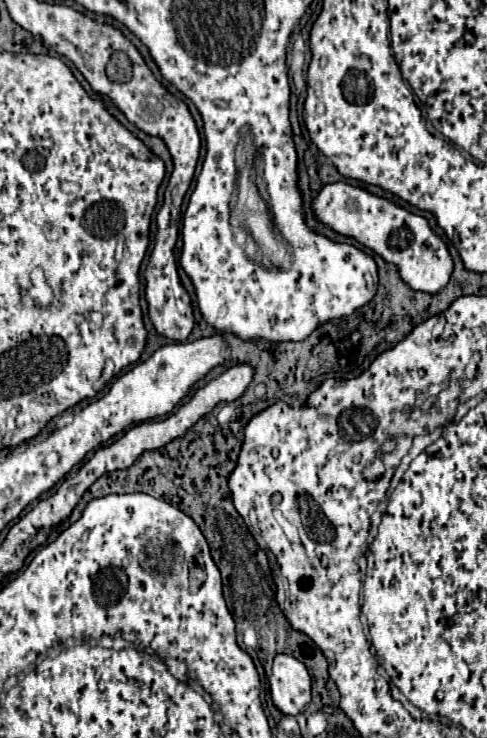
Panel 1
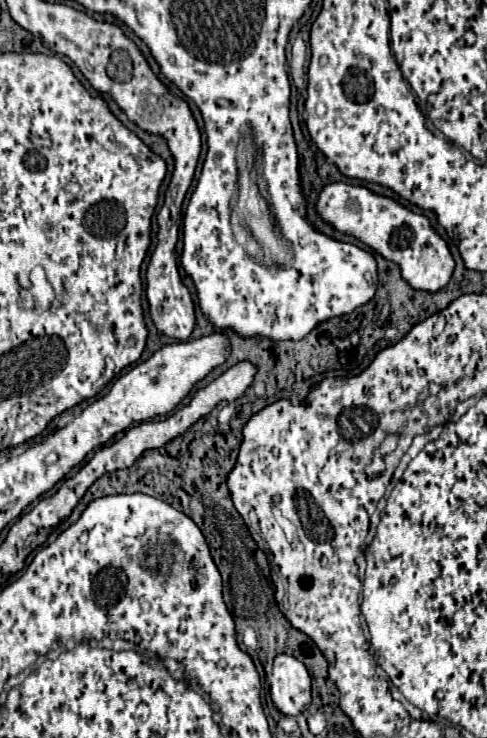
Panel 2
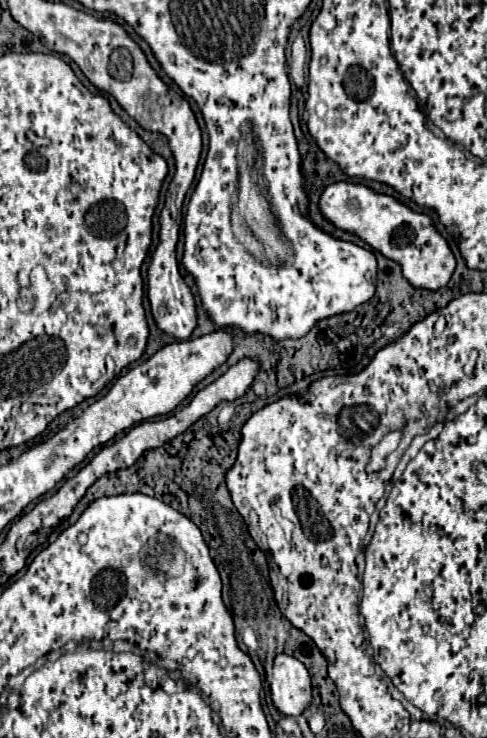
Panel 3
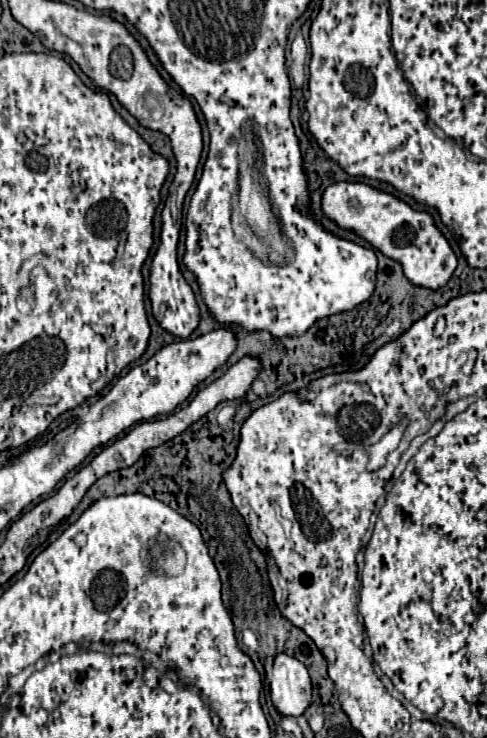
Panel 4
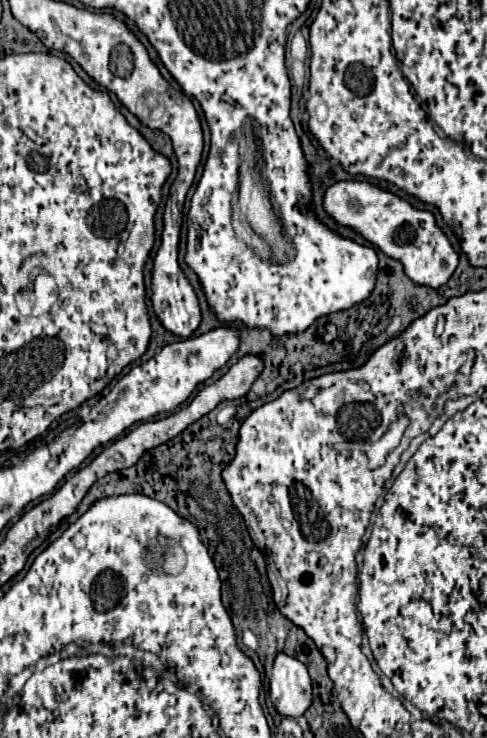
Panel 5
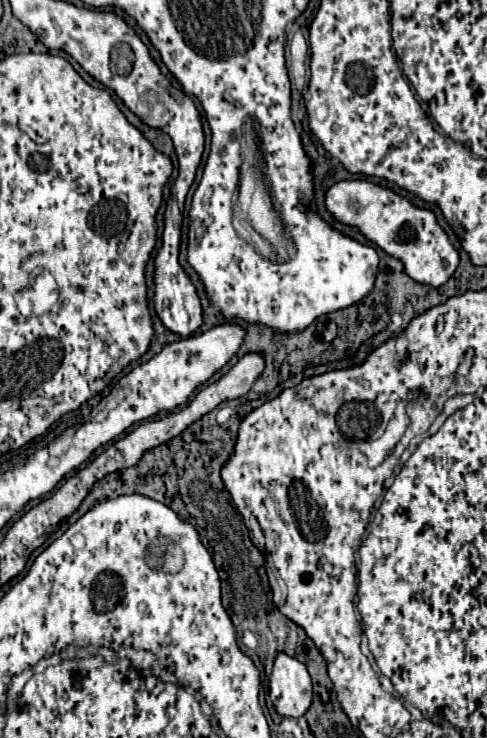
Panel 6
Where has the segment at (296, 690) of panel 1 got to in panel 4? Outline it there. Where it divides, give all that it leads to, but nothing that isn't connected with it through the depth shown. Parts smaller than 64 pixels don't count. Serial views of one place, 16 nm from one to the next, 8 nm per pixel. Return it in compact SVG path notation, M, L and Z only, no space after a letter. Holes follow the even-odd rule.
M278 654L270 678L270 698L284 716L302 716L312 702L312 682L306 666L288 656Z

